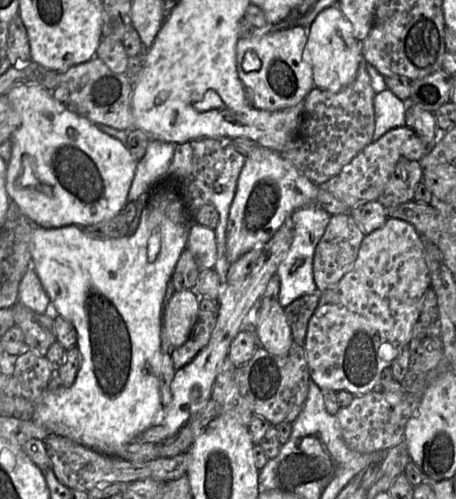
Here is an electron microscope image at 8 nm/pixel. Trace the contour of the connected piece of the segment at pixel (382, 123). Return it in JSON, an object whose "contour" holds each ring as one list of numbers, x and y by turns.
{"contour":[[367,62,366,70,370,76,372,88,376,93,373,100,375,112,373,141,376,141,387,131,406,125,405,111,408,102,400,100,387,89,385,77]]}

